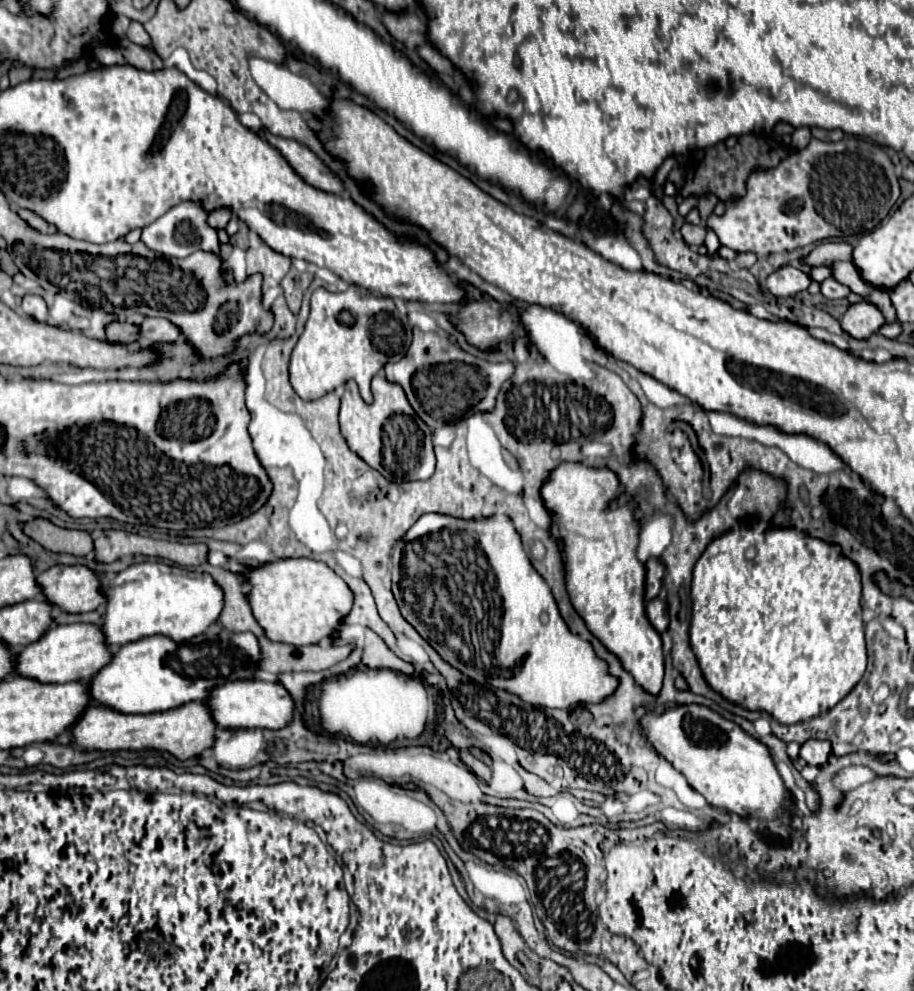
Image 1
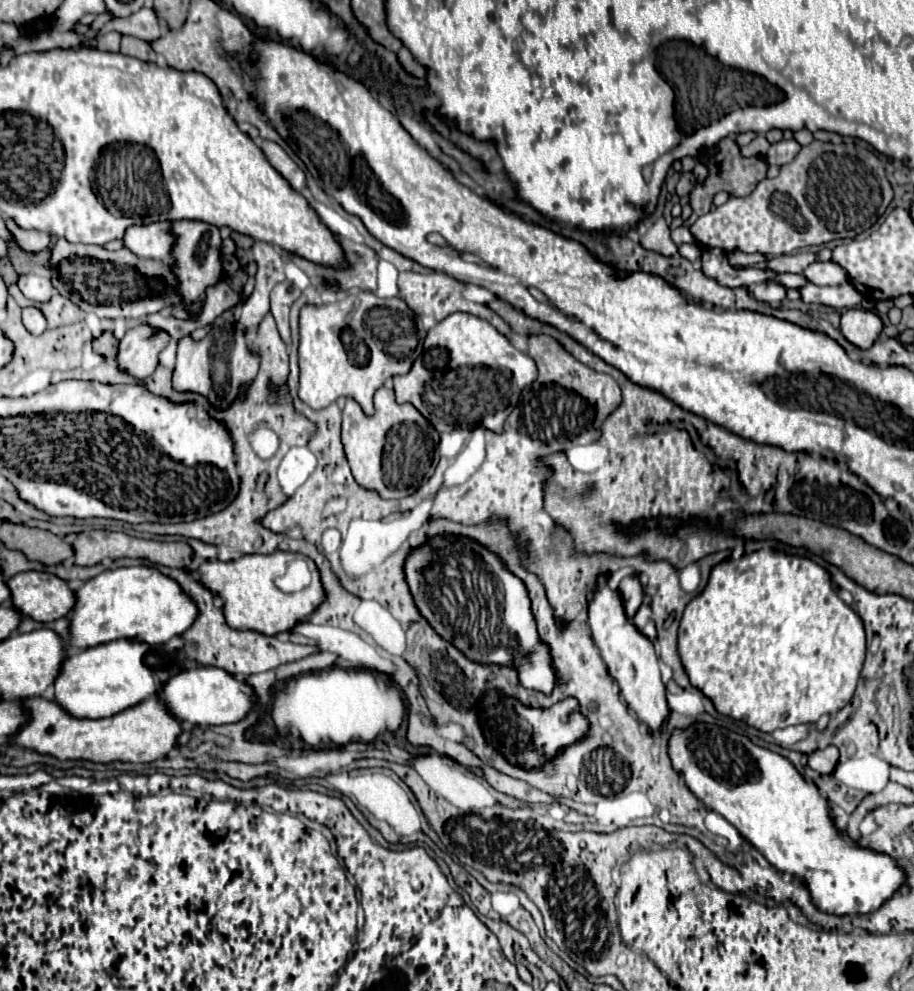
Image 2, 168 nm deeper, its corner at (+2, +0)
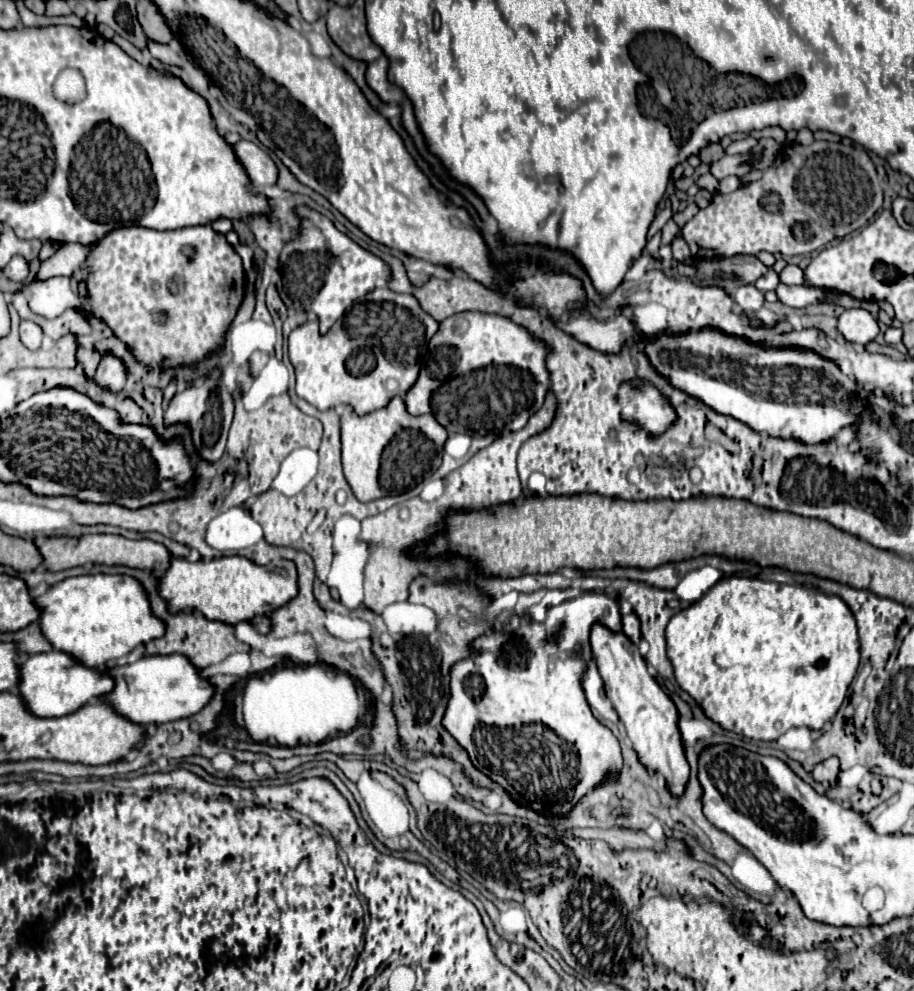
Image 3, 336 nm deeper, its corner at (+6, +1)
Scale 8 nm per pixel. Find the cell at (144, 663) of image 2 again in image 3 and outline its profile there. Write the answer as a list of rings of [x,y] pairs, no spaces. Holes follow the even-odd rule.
[[[52,650],[52,652],[32,654],[20,664],[20,678],[16,688],[28,712],[40,718],[50,718],[74,712],[76,708],[80,708],[80,704],[86,704],[92,698],[108,694],[114,688],[114,680],[102,670],[88,670],[82,664],[76,664],[72,656]]]

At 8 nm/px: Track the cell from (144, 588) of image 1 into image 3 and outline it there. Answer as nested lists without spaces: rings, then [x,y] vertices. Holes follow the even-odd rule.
[[[76,576],[50,586],[42,596],[34,598],[40,610],[40,632],[58,652],[70,654],[78,664],[96,670],[112,664],[140,644],[164,636],[164,624],[148,612],[144,588],[130,576]]]

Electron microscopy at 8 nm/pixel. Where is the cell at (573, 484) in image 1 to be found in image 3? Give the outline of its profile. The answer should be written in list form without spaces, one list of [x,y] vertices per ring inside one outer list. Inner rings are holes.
[[[594,624],[590,644],[594,660],[598,664],[598,672],[604,682],[606,696],[610,698],[614,710],[624,722],[626,734],[632,740],[632,748],[636,750],[640,764],[652,772],[660,772],[672,796],[682,796],[690,780],[690,766],[684,754],[682,736],[678,730],[678,710],[674,702],[648,674],[646,662],[640,656],[638,648],[622,632],[614,634],[608,632],[608,628]]]

